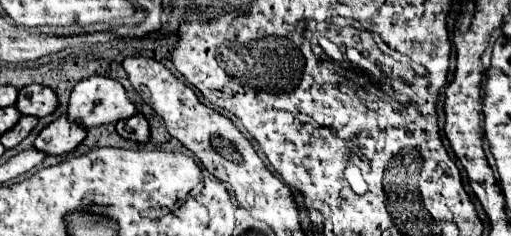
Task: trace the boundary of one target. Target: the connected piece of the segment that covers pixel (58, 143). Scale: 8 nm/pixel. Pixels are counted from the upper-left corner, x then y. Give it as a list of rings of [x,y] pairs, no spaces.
[[[66,116],[54,120],[48,124],[38,138],[34,140],[34,148],[44,152],[46,156],[60,156],[68,154],[78,148],[78,144],[86,138],[86,130],[74,122],[70,122]]]

